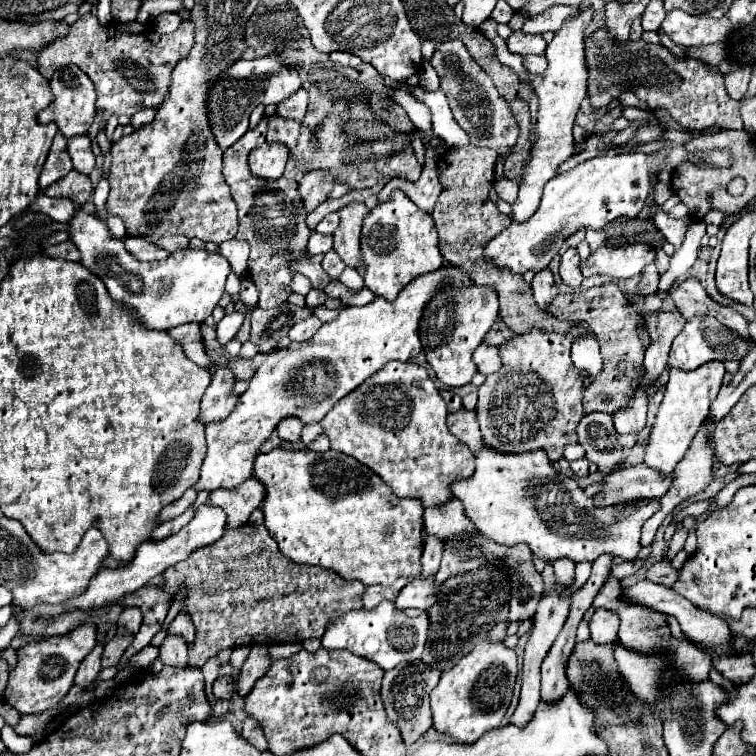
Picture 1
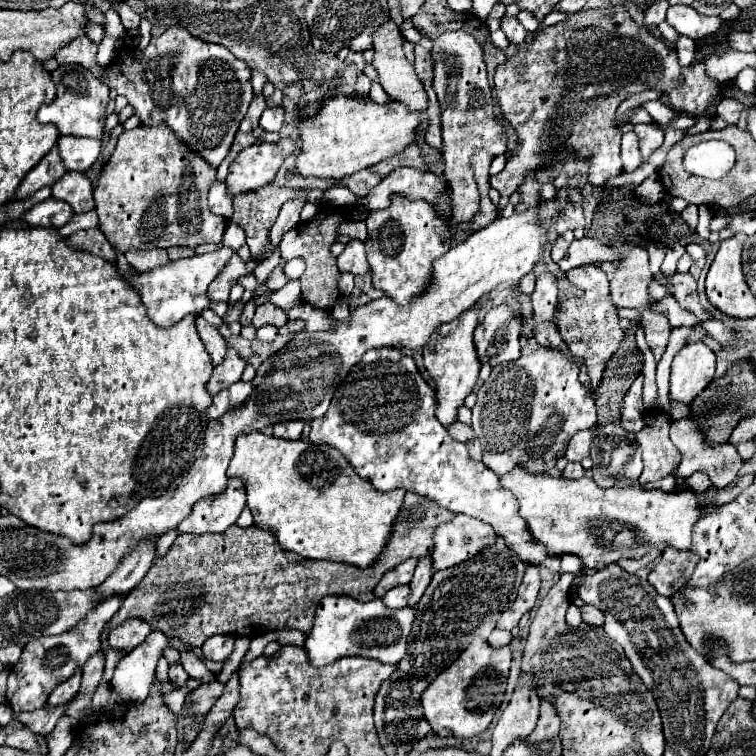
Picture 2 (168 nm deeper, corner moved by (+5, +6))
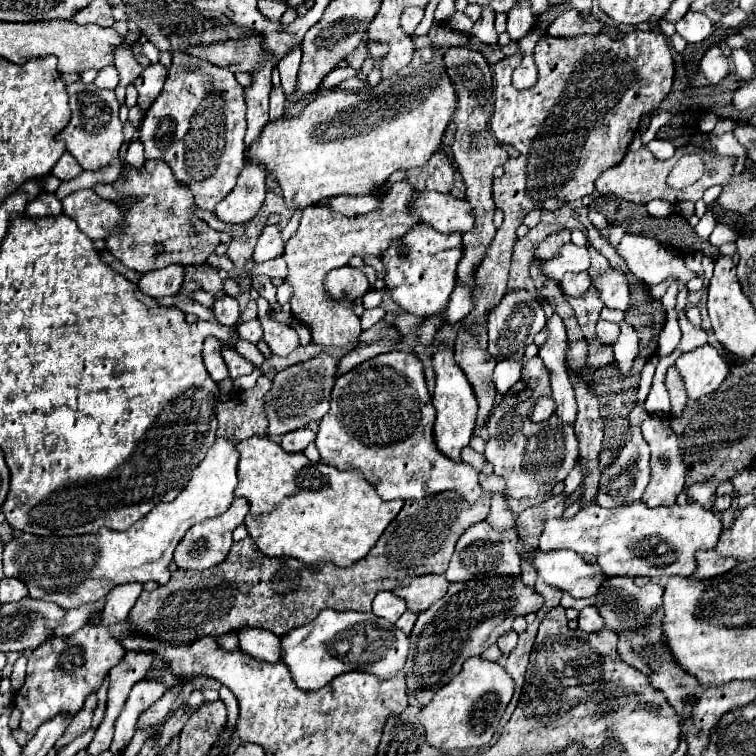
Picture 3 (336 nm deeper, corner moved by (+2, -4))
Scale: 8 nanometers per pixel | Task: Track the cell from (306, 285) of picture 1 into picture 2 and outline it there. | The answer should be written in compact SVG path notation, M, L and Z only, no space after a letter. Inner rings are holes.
M276 266L276 268L270 272L270 276L268 276L268 280L266 280L266 286L268 286L270 290L280 290L286 282L288 282L288 280L286 280L284 272L280 270L280 266Z

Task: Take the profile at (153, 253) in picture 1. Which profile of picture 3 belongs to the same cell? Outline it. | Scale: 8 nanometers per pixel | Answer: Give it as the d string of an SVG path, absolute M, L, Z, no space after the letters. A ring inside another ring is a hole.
M171 264L157 272L145 272L139 280L139 288L147 296L173 296L183 284L183 266Z

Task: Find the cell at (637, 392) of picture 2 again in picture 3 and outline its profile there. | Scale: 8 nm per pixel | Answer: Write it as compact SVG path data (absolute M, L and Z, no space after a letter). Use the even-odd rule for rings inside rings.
M654 355L651 357L643 368L639 380L639 400L637 400L637 406L643 410L645 408L645 398L647 398L647 392L651 389L651 380L653 380L659 356Z

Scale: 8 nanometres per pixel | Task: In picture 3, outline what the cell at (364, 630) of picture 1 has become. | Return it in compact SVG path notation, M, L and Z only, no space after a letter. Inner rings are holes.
M333 608L321 610L311 624L299 626L281 638L281 660L289 666L295 684L303 690L323 688L335 676L351 670L389 678L405 666L407 650L409 636L399 632L391 622L371 612L337 612Z

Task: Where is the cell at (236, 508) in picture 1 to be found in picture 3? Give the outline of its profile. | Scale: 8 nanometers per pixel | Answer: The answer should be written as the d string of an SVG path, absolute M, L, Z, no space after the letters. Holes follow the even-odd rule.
M235 498L227 512L223 512L217 518L211 518L211 520L205 520L201 524L193 526L183 536L183 540L179 542L179 546L175 550L173 560L177 562L177 566L183 568L183 570L205 570L205 568L211 568L211 566L223 562L231 544L233 544L233 530L239 524L243 524L243 518L245 518L247 512L249 512L249 502L245 498Z

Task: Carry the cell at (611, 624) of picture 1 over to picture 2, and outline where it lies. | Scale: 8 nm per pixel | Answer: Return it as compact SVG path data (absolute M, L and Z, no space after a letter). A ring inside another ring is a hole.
M584 604L584 606L580 608L580 612L582 612L582 622L592 624L592 626L602 626L602 624L604 624L604 614L602 614L602 610Z

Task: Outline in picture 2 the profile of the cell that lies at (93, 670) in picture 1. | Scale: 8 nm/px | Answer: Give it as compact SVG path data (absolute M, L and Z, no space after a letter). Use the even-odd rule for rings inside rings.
M78 670L78 674L76 674L74 678L70 678L70 680L62 682L60 686L56 686L56 688L54 688L54 692L50 694L50 698L48 698L48 704L46 704L46 706L50 706L50 708L52 708L52 706L60 706L60 704L70 702L70 700L78 694L80 678L82 678L82 672Z

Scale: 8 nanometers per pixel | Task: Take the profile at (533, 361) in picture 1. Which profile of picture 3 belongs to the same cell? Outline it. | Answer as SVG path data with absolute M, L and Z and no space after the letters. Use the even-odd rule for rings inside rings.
M539 356L527 360L521 372L521 380L525 382L523 390L507 392L493 408L487 420L489 440L485 442L485 458L493 464L495 474L505 480L505 496L507 498L533 498L545 492L551 492L553 486L569 474L579 452L577 452L577 436L575 428L569 424L561 424L557 416L543 422L533 422L531 412L539 398L551 396L549 388L549 370L545 368ZM531 390L531 396L521 400L521 392Z

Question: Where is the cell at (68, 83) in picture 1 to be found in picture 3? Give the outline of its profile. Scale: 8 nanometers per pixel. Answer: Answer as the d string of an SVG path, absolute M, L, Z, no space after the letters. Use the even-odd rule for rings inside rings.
M77 80L73 84L67 84L67 94L71 122L63 128L63 132L57 134L57 138L65 140L67 152L73 154L85 170L99 170L119 154L119 148L123 144L123 124L119 120L119 104L115 100L115 92L101 90L95 84Z

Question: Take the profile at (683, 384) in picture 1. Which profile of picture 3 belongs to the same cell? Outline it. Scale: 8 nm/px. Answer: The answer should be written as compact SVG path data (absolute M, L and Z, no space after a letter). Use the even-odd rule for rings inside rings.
M705 344L693 352L681 354L677 358L677 370L681 374L687 398L697 400L721 386L723 378L729 374L729 364L713 346Z

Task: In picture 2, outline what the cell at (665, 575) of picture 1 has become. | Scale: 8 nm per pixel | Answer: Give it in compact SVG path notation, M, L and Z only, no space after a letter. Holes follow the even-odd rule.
M666 550L660 564L650 572L648 582L662 596L672 596L676 588L688 584L694 568L698 564L698 554L690 550Z

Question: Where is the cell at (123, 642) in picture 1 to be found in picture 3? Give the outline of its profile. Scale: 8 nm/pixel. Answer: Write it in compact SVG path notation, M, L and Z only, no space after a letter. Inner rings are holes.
M89 694L81 712L77 712L77 716L73 716L73 722L69 724L69 728L63 732L63 736L55 742L55 748L63 748L67 746L73 738L77 738L79 734L85 734L89 728L91 728L91 720L93 720L93 714L95 714L95 708L97 708L97 694Z

